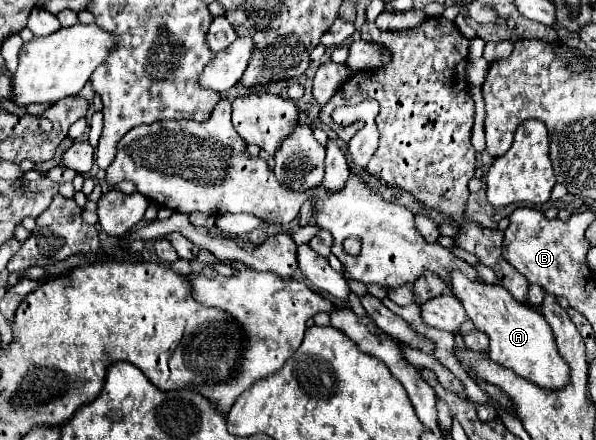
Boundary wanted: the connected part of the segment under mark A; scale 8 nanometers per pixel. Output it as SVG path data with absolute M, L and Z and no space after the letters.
M457 271L449 275L449 285L451 293L465 307L467 317L475 323L475 329L487 333L487 337L491 339L489 357L495 363L513 369L519 377L525 377L531 383L551 391L561 389L569 381L569 367L559 357L549 323L545 321L545 317L541 317L541 313L537 313L537 309L519 303L501 285L491 285L485 281L469 281L467 277L463 277L463 273Z

